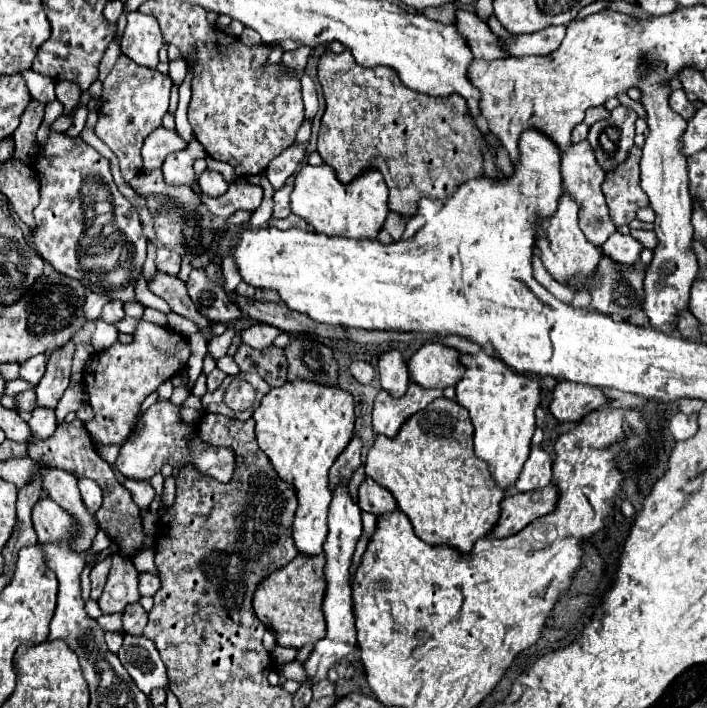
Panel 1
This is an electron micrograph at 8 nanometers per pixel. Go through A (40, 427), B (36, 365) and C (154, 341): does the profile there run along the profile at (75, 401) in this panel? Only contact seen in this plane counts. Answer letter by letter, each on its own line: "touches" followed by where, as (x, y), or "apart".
A: touches (55, 417)
B: apart
C: touches (87, 392)

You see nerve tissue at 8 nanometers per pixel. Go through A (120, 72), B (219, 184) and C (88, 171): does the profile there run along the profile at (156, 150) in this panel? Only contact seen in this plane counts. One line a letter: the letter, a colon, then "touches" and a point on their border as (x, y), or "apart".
A: touches (143, 143)
B: apart
C: apart

